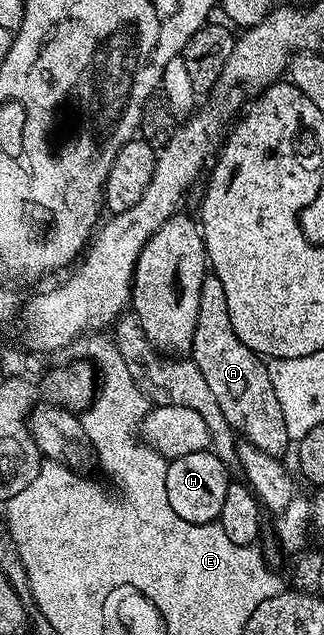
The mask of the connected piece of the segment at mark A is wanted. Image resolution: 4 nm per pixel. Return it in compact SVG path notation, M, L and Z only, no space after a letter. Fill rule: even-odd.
M207 274L200 286L200 310L196 314L192 358L200 374L204 374L204 382L208 382L212 394L216 394L216 402L220 402L220 410L224 410L224 418L235 433L264 454L285 457L286 447L291 447L292 441L288 426L284 426L280 398L276 398L276 390L272 390L272 378L268 378L263 357L240 342L228 314L224 286L213 274Z

